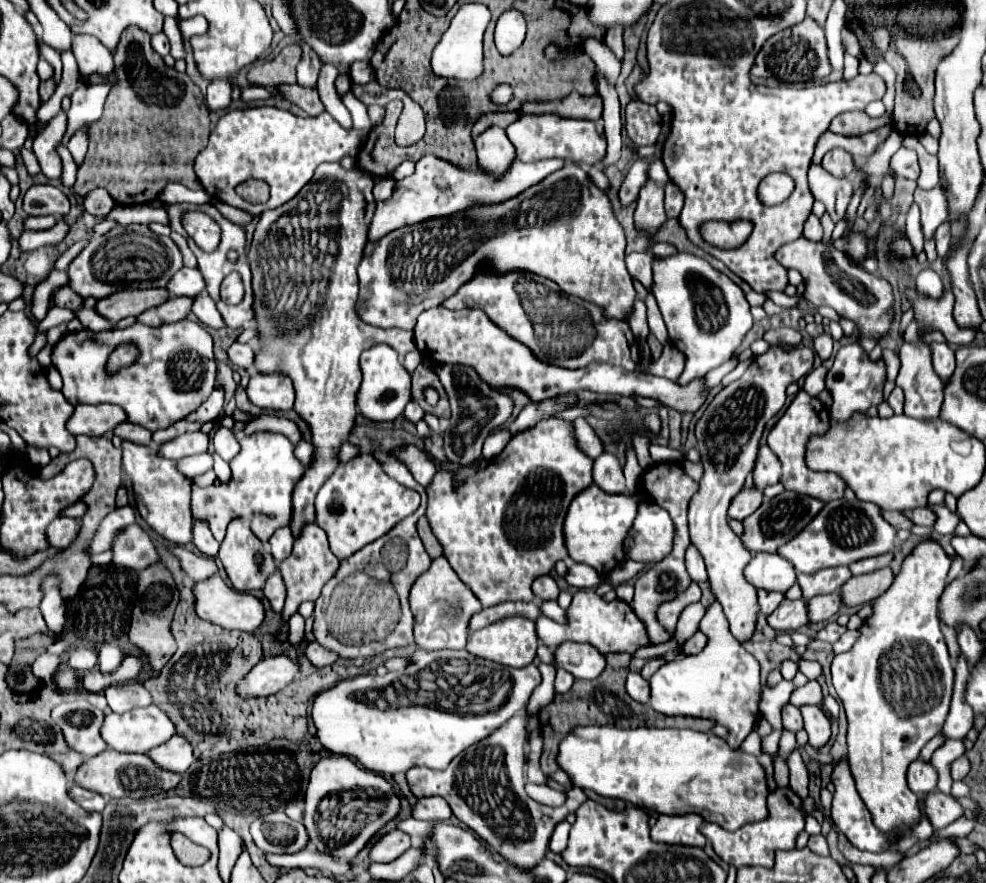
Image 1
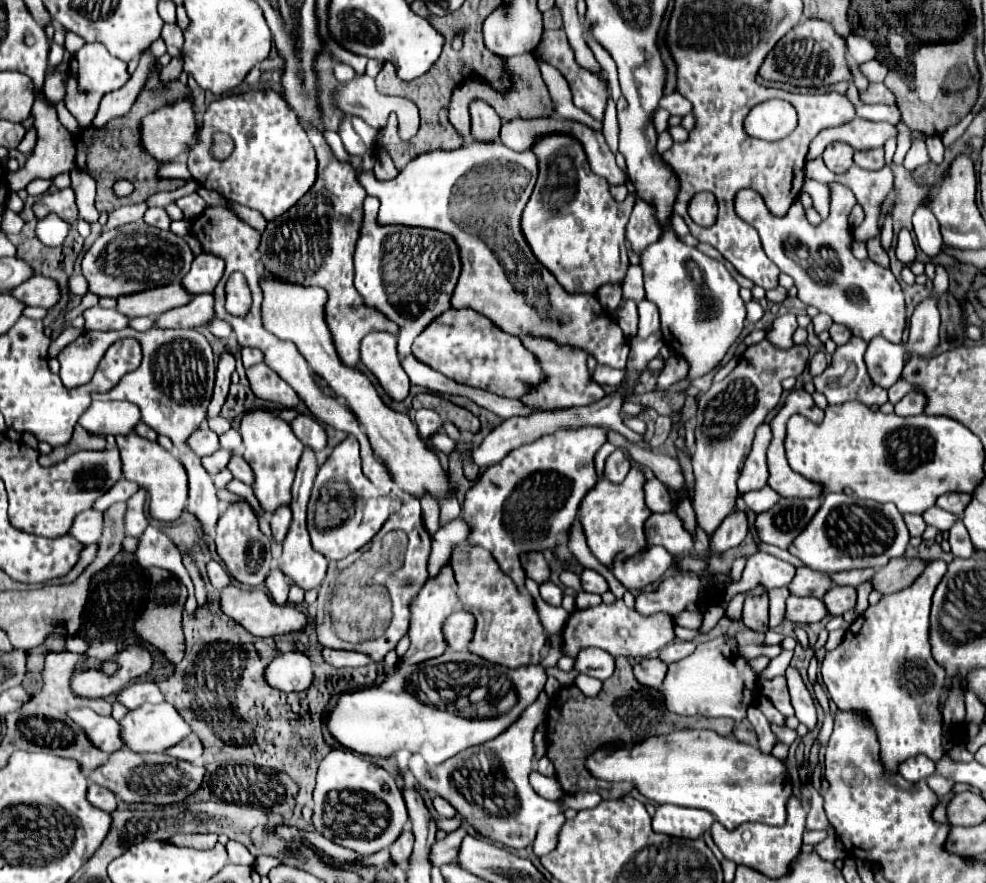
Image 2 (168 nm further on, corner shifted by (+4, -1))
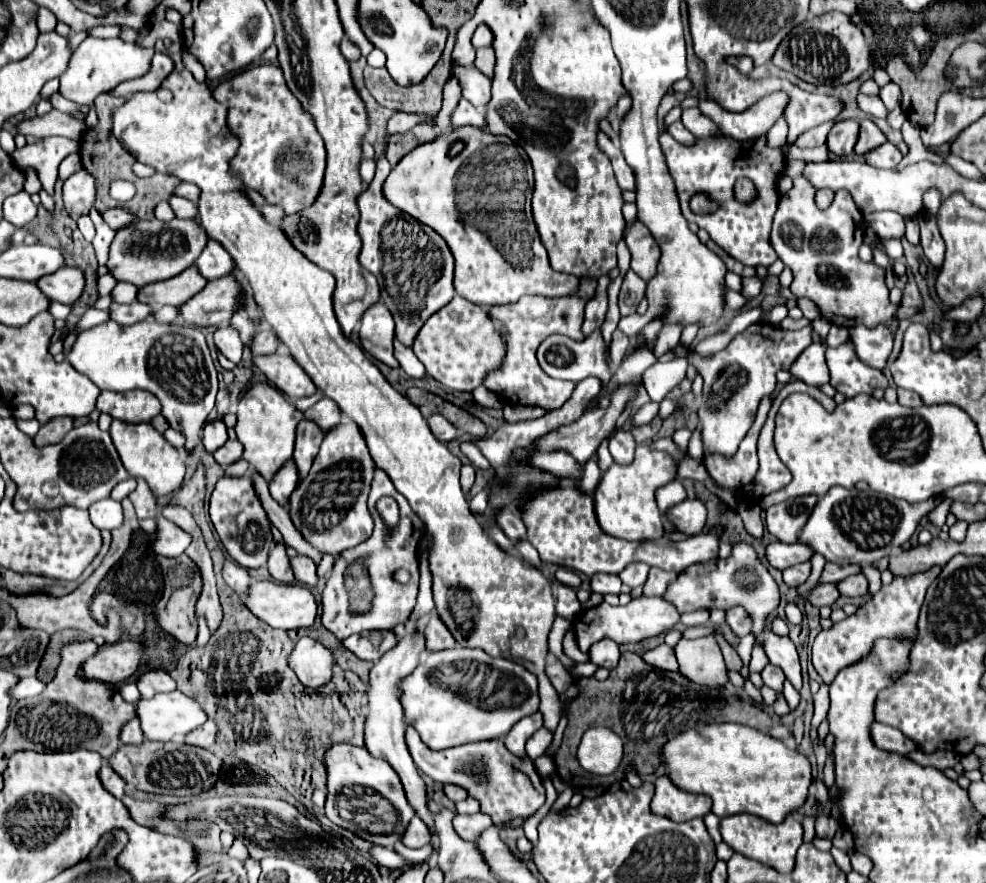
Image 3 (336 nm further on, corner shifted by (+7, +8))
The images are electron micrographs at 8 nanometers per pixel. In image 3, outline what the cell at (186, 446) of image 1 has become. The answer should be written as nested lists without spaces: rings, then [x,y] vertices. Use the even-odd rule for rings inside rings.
[[[213,419],[203,429],[203,445],[209,453],[219,449],[227,441],[227,427],[221,419]]]

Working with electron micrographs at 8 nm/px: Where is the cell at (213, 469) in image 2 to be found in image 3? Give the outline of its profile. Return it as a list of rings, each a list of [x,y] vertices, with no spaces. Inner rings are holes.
[[[227,441],[223,447],[219,447],[219,449],[213,453],[215,461],[217,461],[221,467],[227,467],[227,465],[239,461],[241,455],[243,455],[243,445],[241,445],[239,441]]]

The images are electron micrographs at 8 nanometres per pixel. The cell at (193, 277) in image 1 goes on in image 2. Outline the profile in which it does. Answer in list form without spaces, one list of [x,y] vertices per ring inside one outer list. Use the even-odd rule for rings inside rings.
[[[202,252],[198,258],[194,258],[192,268],[186,274],[186,278],[182,278],[182,286],[184,290],[188,290],[190,296],[212,292],[218,280],[222,278],[222,274],[224,274],[222,258]]]

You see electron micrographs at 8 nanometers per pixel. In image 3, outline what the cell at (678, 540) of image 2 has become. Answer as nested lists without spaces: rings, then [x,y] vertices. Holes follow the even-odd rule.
[[[685,499],[683,503],[669,509],[669,519],[675,523],[675,527],[683,533],[697,535],[703,531],[707,521],[707,509],[703,501],[699,499]]]

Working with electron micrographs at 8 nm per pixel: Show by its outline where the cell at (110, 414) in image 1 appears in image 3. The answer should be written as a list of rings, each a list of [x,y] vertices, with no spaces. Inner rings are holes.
[[[103,391],[97,399],[97,409],[127,423],[149,423],[161,413],[159,399],[147,391]]]

